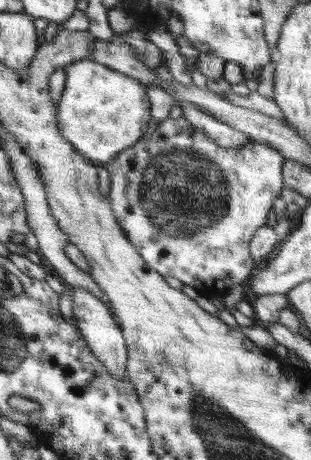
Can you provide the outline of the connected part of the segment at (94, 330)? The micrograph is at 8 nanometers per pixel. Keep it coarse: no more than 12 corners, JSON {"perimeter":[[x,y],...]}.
{"perimeter":[[72,288],[77,327],[113,377],[128,379],[127,347],[112,310]]}

